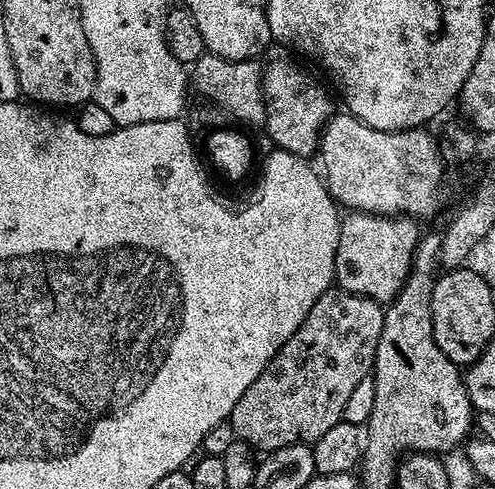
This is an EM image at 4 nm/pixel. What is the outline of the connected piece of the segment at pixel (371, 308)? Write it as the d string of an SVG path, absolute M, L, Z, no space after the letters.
M331 287L319 299L315 299L315 307L307 311L307 319L283 343L283 347L267 363L265 370L243 391L243 399L235 403L228 422L233 432L255 451L268 455L274 449L296 445L298 443L312 443L324 435L335 423L339 423L343 415L343 407L353 390L365 377L370 376L373 360L379 347L379 335L383 335L383 319L385 309L382 302L367 299L363 295L355 295L351 291L340 287Z

